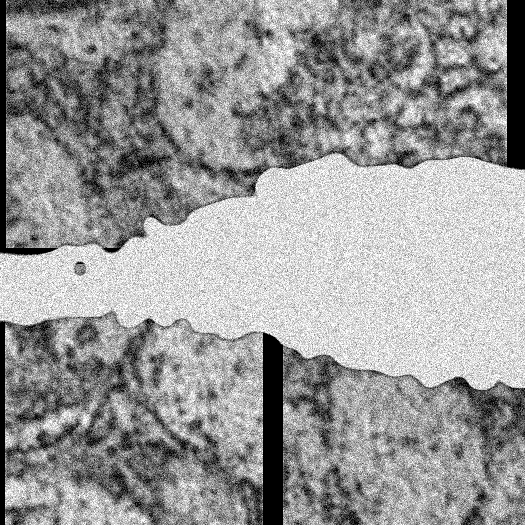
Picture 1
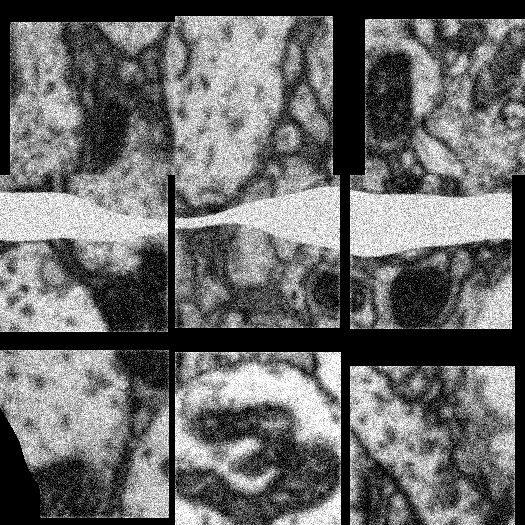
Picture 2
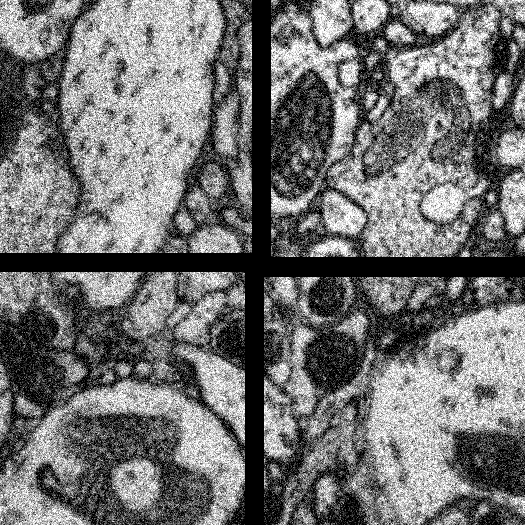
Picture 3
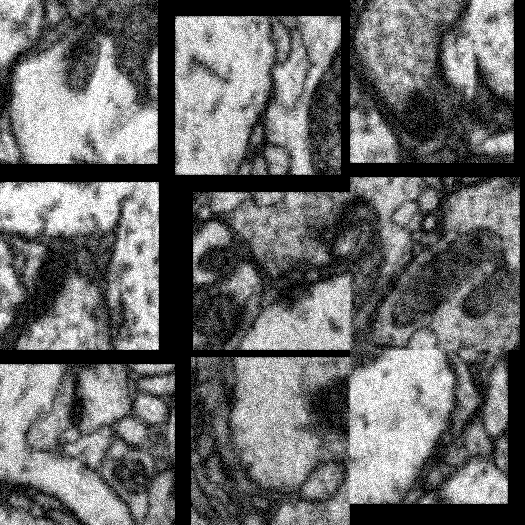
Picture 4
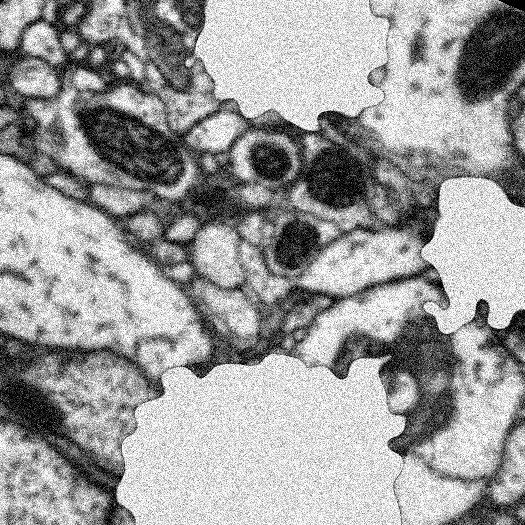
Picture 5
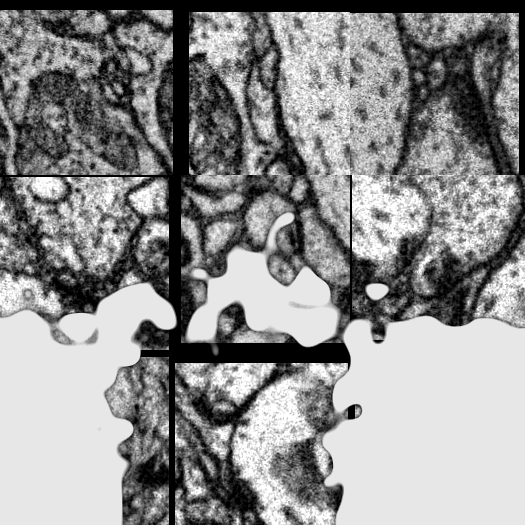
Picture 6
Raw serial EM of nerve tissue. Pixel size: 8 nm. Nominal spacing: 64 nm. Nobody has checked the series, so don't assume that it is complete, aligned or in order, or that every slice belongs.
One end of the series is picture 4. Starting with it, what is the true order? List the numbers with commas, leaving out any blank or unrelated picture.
4, 1, 6, 3, 5, 2

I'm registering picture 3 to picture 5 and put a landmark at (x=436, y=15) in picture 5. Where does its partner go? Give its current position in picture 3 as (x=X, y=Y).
(x=522, y=396)

